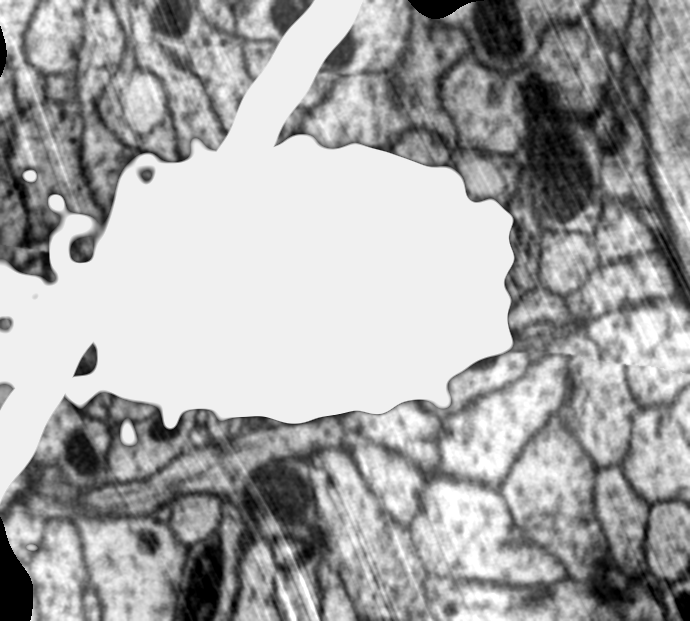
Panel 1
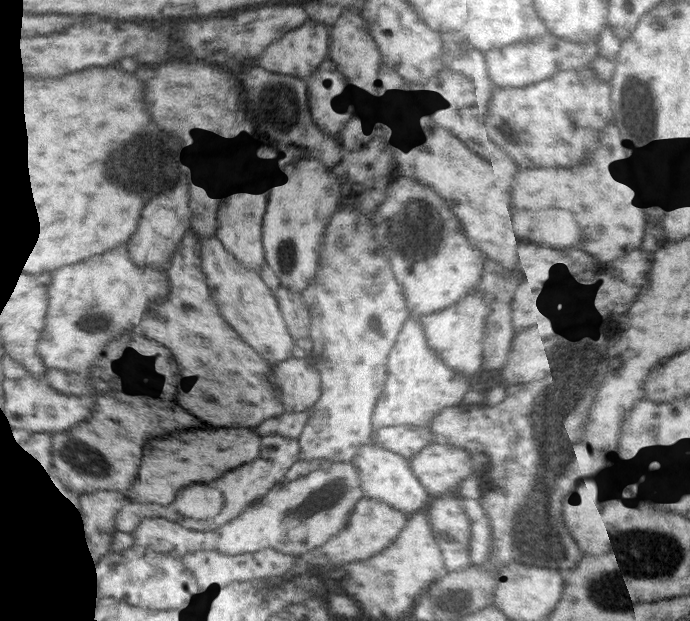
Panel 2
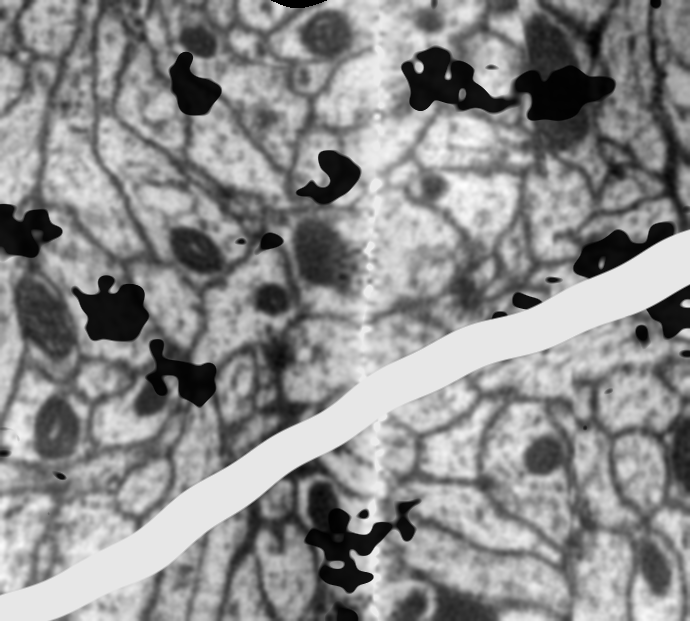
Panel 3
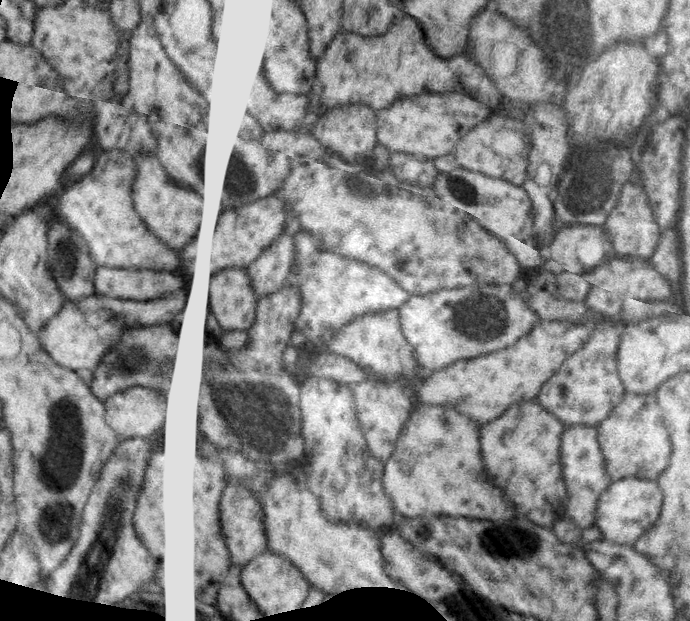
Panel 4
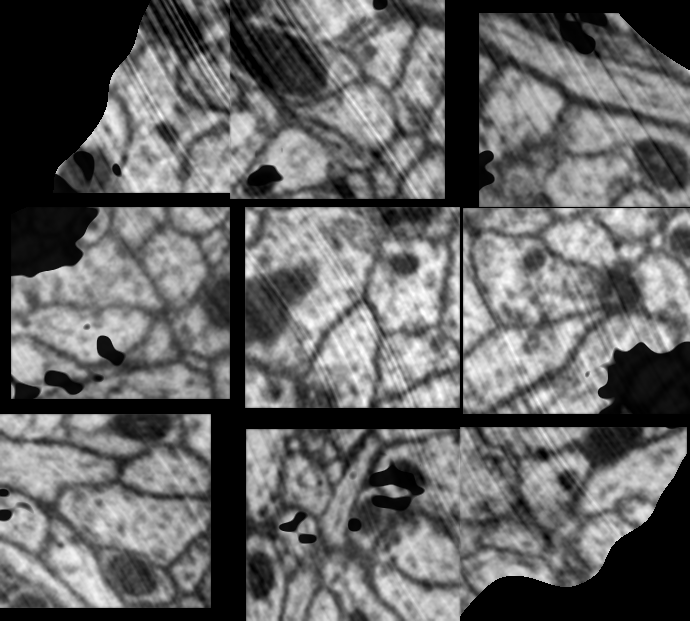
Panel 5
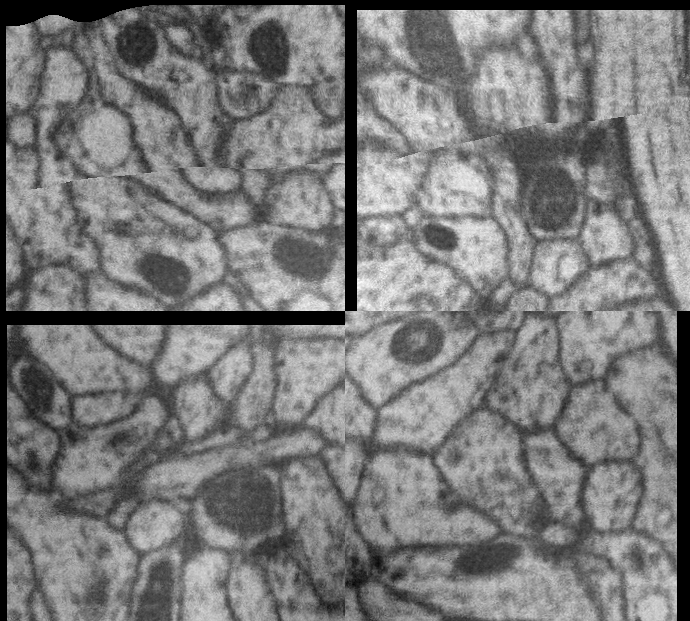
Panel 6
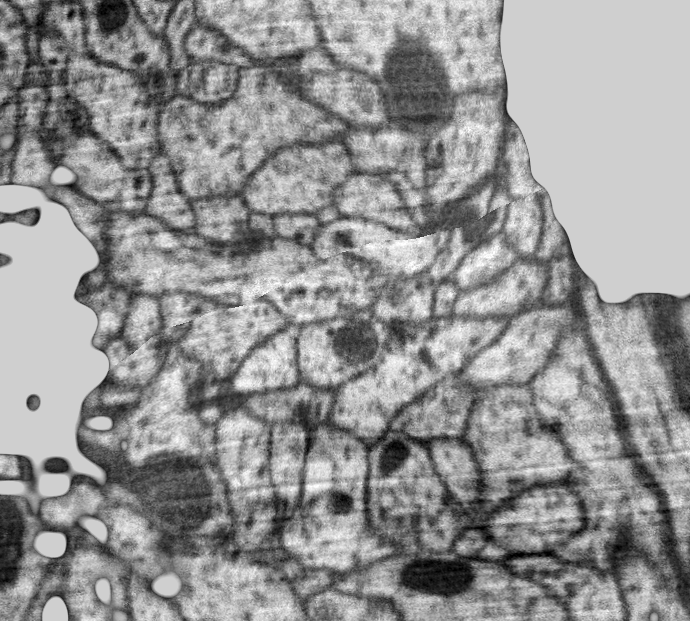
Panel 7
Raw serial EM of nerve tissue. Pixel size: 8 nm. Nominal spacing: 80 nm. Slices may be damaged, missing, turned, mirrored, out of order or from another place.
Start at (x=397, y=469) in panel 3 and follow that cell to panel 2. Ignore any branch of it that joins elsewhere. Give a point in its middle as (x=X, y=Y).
(x=458, y=331)

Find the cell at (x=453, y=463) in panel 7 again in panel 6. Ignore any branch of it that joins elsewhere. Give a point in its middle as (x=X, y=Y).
(x=560, y=476)

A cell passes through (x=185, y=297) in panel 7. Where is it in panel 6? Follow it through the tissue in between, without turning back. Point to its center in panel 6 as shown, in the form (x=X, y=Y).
(x=308, y=370)

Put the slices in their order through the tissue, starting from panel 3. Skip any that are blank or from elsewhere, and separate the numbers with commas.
3, 5, 1, 6, 4, 2, 7

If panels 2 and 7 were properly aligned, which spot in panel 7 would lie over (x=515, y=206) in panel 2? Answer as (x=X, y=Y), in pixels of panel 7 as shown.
(x=339, y=436)

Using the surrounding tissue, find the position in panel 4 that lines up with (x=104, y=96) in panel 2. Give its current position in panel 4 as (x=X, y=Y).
(x=639, y=16)

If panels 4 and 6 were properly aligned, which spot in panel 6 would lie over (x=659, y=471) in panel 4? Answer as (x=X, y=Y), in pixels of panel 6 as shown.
(x=626, y=451)

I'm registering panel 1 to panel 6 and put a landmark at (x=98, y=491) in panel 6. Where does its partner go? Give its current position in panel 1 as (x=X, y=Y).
(x=141, y=485)

